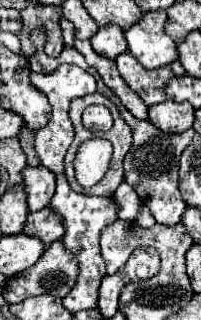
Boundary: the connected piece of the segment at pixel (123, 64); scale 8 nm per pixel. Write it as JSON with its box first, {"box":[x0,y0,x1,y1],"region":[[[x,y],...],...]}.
{"box":[115,53,173,107],"region":[[[121,53],[121,57],[115,59],[117,69],[125,83],[143,99],[147,107],[157,105],[167,99],[165,95],[165,83],[173,77],[171,67],[159,67],[159,69],[145,69],[131,53]]]}

